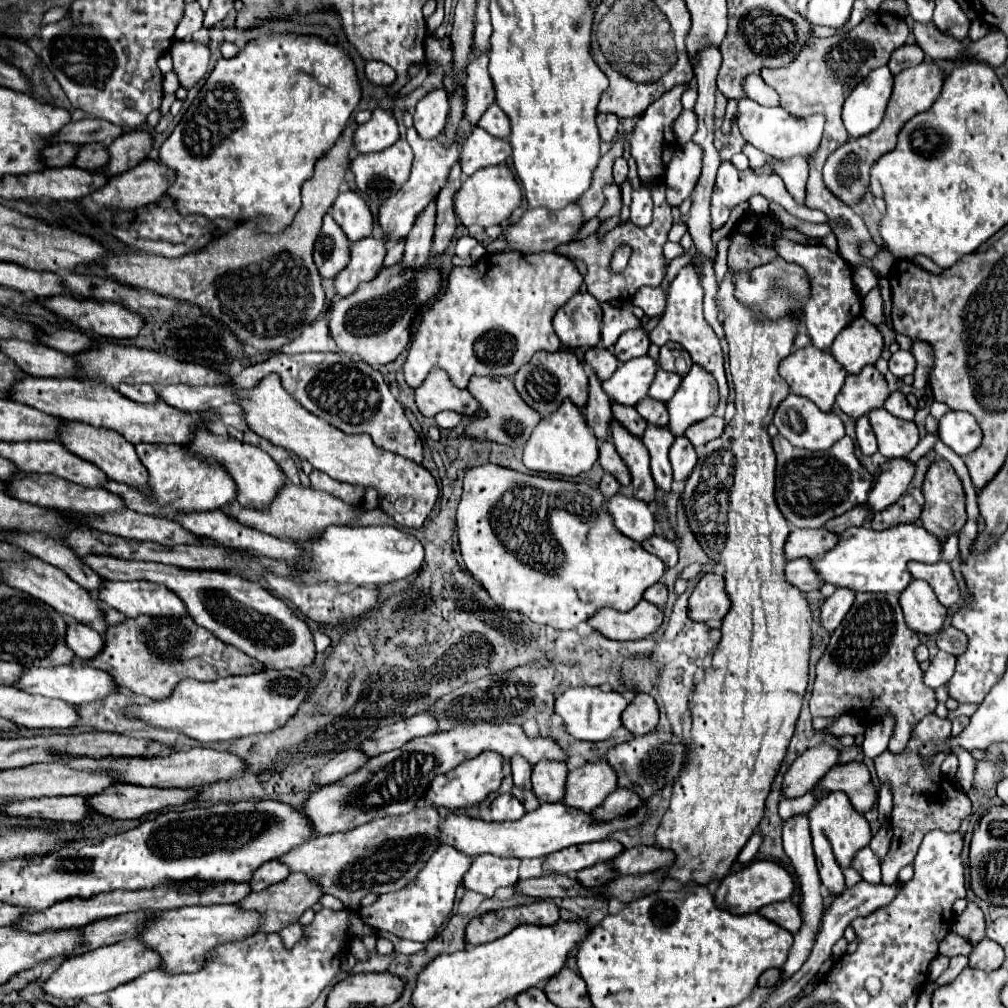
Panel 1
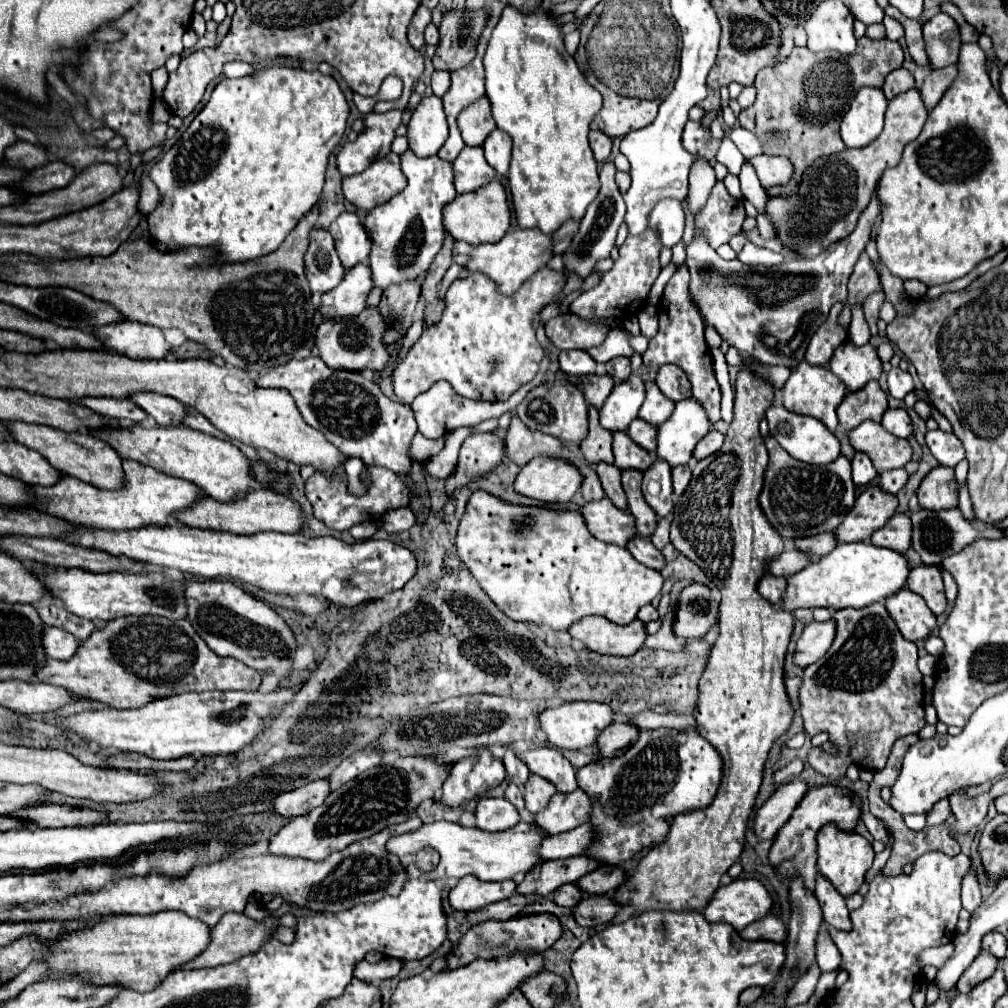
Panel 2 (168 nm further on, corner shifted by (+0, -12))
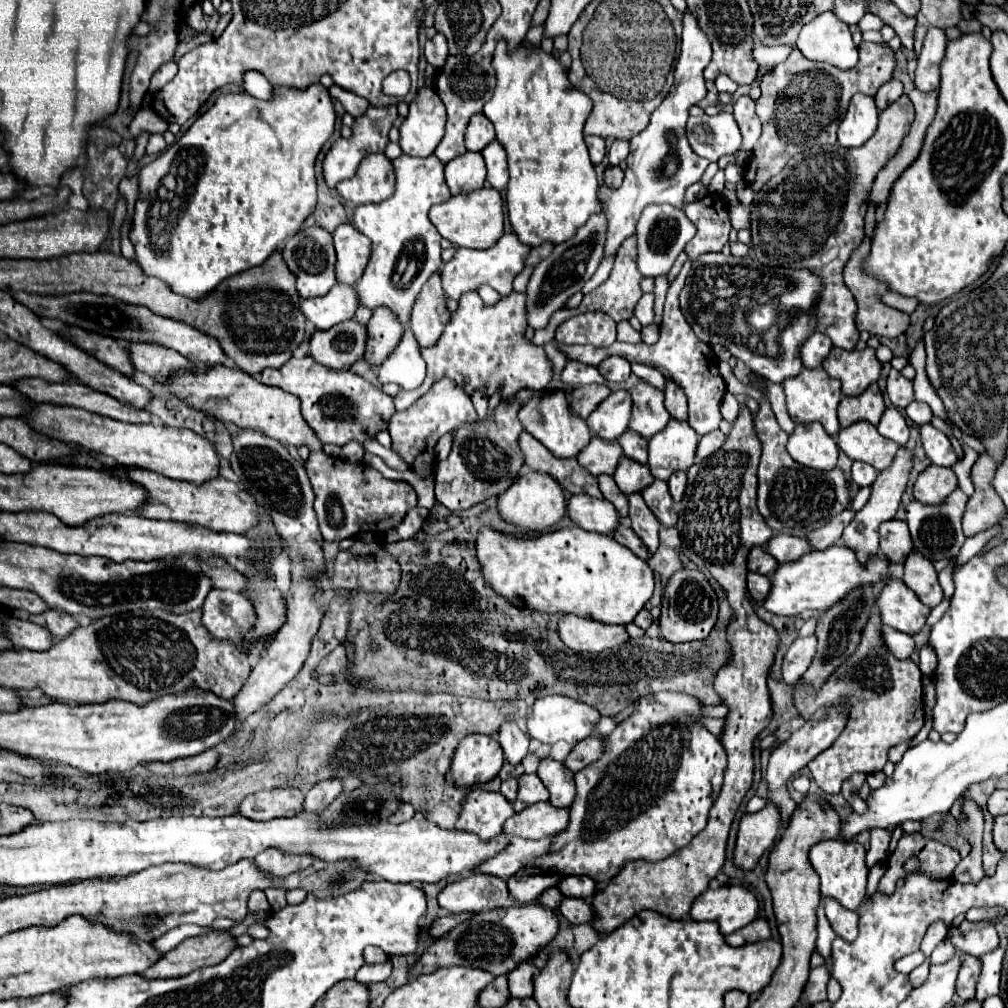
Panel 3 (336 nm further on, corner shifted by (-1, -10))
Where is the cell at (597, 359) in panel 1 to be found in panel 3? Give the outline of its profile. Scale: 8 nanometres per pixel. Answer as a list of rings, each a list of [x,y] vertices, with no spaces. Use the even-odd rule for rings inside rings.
[[[581,386],[571,392],[571,408],[581,418],[589,418],[589,414],[611,394],[611,390],[603,386]]]

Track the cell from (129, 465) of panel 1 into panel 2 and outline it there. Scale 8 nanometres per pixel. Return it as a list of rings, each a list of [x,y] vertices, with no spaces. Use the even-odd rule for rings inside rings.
[[[8,422],[6,424],[10,440],[36,450],[42,454],[52,468],[56,468],[62,474],[70,474],[82,482],[90,482],[96,488],[118,488],[122,484],[122,460],[116,456],[116,452],[102,440],[90,436],[90,434],[78,434],[78,432],[64,432],[50,426],[34,426],[26,422]]]

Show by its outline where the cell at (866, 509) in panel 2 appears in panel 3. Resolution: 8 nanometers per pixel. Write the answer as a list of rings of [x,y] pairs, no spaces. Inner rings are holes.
[[[847,508],[847,510],[843,510],[841,514],[837,514],[835,518],[831,518],[831,522],[825,524],[823,528],[813,530],[813,532],[807,536],[807,540],[809,540],[811,546],[813,546],[813,550],[823,550],[823,548],[829,548],[829,546],[837,544],[837,542],[841,540],[841,534],[843,534],[845,526],[853,520],[853,514],[855,514],[855,512],[853,512],[851,508]]]

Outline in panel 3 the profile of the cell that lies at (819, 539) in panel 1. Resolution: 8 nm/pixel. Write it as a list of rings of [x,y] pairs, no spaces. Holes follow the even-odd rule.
[[[751,548],[751,554],[747,558],[747,568],[751,568],[751,572],[771,576],[775,574],[775,566],[779,566],[779,562],[775,562],[775,558],[771,558],[765,548]]]

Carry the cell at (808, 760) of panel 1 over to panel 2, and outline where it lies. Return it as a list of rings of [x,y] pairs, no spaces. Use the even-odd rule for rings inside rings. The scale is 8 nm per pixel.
[[[800,780],[784,784],[764,802],[762,808],[758,808],[754,816],[754,834],[758,836],[758,840],[772,840],[778,834],[778,830],[788,822],[792,810],[798,806],[806,790],[808,786]]]

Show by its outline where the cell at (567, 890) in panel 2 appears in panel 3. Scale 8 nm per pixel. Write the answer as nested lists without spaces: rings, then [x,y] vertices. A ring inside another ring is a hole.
[[[555,886],[555,888],[549,888],[549,890],[545,890],[543,894],[541,894],[541,904],[543,906],[547,906],[547,908],[551,908],[551,910],[555,910],[555,908],[559,908],[559,904],[563,902],[563,894],[559,894],[559,888]]]

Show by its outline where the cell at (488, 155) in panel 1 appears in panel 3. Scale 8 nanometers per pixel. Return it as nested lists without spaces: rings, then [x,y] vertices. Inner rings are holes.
[[[465,152],[445,164],[445,180],[451,194],[473,192],[485,186],[485,162],[479,152]]]

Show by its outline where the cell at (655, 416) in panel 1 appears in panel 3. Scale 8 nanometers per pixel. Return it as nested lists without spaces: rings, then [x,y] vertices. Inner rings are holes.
[[[627,430],[627,432],[623,432],[623,434],[617,438],[617,442],[621,444],[625,456],[629,456],[629,458],[641,462],[641,464],[647,462],[647,444],[649,444],[649,442],[647,442],[645,438],[639,438],[639,434],[631,434],[631,432]]]

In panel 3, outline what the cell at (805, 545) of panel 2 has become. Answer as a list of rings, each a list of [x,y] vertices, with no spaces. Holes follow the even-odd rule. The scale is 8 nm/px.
[[[777,534],[771,538],[765,550],[779,562],[791,562],[811,552],[811,544],[807,544],[807,538],[791,538],[791,536]]]

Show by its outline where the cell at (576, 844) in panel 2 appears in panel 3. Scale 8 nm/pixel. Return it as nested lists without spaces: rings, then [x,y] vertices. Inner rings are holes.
[[[555,834],[541,838],[541,840],[527,840],[527,838],[513,836],[509,848],[503,850],[501,854],[497,854],[495,858],[483,862],[483,866],[479,866],[479,870],[483,874],[495,874],[495,876],[507,880],[517,870],[535,862],[535,858],[539,858],[539,854],[547,854],[547,846],[551,846],[551,838],[555,838]]]

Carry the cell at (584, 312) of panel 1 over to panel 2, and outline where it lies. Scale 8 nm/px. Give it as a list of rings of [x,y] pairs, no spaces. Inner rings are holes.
[[[584,350],[560,352],[560,370],[568,376],[586,376],[596,372],[596,362]]]

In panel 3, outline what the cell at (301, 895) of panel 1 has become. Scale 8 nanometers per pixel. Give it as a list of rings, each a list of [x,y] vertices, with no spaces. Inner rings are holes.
[[[209,930],[207,934],[201,934],[201,936],[195,936],[195,938],[187,938],[183,940],[177,948],[169,950],[159,962],[155,962],[151,968],[147,968],[143,972],[145,978],[179,978],[179,976],[185,976],[193,970],[199,970],[199,968],[205,968],[205,966],[213,966],[213,964],[219,964],[223,958],[227,958],[227,954],[231,954],[231,950],[235,950],[239,944],[237,944],[237,938],[229,932],[229,930]]]

